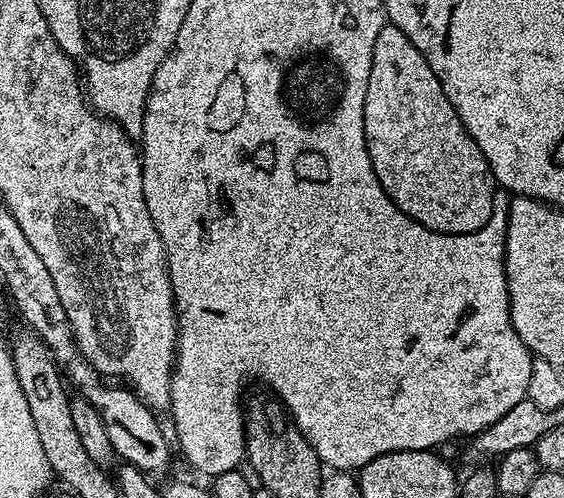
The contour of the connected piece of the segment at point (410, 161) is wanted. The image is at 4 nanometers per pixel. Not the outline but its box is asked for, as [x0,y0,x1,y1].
[364,23,496,233]

